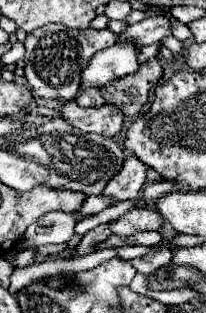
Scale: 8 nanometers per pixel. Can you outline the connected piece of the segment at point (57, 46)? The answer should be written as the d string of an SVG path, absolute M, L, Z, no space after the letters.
M48 24L42 28L36 28L28 32L24 46L26 46L26 56L24 56L24 76L28 80L28 86L40 96L48 100L72 100L74 94L80 88L80 74L88 66L90 58L94 52L108 48L116 42L116 34L112 30L72 30L64 28L60 24Z

